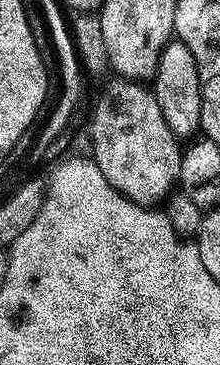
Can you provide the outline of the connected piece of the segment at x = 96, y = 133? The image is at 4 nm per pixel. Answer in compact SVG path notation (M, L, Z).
M111 79L91 112L93 163L125 198L148 206L162 205L179 183L183 148L169 130L155 93L146 83Z

